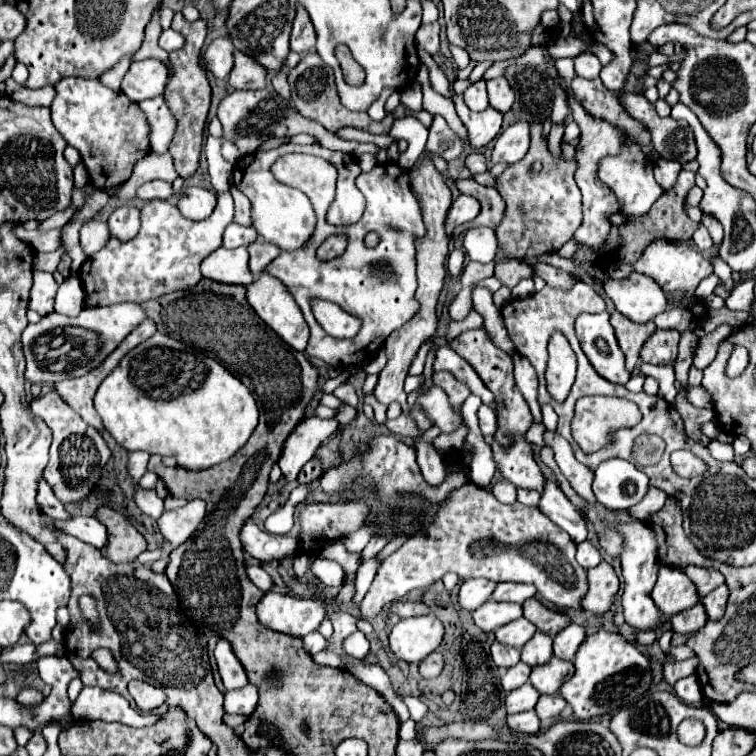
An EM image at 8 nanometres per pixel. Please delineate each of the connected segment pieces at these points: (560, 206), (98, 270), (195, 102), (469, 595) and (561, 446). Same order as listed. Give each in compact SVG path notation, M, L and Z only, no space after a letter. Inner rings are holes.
M531 124L531 148L523 160L511 164L501 176L497 190L507 202L507 212L503 222L497 228L499 238L499 254L495 262L503 258L517 258L523 260L527 256L539 256L547 252L557 252L567 240L573 238L575 230L579 228L583 214L581 214L581 194L573 182L573 166L571 170L557 170L555 160L547 152L547 142L541 138L541 126ZM541 160L543 168L533 172L533 162Z
M229 192L219 194L213 214L203 222L187 220L179 214L175 204L167 200L151 200L143 206L141 230L133 240L119 242L115 236L79 270L85 288L85 306L109 306L115 302L145 302L159 298L173 290L187 290L195 286L201 276L201 262L221 246L223 230L233 222L233 200Z
M175 12L171 28L181 32L187 38L187 46L183 50L177 50L177 52L169 54L169 60L171 60L171 66L173 66L175 72L169 78L169 84L167 84L165 92L163 92L169 110L177 118L177 132L175 132L175 138L173 138L171 146L169 146L169 154L175 160L175 170L185 180L199 166L203 130L205 130L205 120L207 120L207 112L209 112L209 104L211 104L211 86L207 82L205 70L199 66L199 52L201 52L201 46L203 46L207 30L205 30L205 22L203 20L187 22L181 12Z
M485 578L465 580L459 590L459 606L469 612L479 608L485 600L489 600L493 588L495 588L495 582L487 582Z
M545 430L543 440L549 448L553 448L555 452L555 460L561 468L561 472L569 478L569 484L573 486L573 490L583 496L587 502L595 500L593 492L591 492L591 484L593 484L593 470L585 464L581 464L579 460L575 460L571 444L567 440L563 440L557 432Z

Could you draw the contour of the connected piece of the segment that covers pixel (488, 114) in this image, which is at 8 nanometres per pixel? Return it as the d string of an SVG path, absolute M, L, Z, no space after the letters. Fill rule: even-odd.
M455 94L453 102L455 102L455 108L457 108L457 116L461 118L463 126L467 128L469 146L471 148L485 148L499 134L503 114L493 110L493 108L487 108L483 112L471 112L463 104L461 94Z

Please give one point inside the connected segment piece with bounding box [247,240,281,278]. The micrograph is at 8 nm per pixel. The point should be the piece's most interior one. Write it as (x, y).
(261, 253)

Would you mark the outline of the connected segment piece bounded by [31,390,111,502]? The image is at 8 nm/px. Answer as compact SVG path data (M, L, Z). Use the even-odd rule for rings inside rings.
M55 390L35 398L31 402L31 410L35 416L43 418L47 422L47 426L53 430L51 456L49 456L49 464L43 472L45 482L53 488L55 496L61 502L75 502L75 500L85 498L93 490L93 484L99 482L101 470L111 456L103 436L95 428L91 428L87 422L83 422L83 418L77 412L73 412L59 398L59 394L55 394ZM87 486L91 486L91 488L87 488Z

